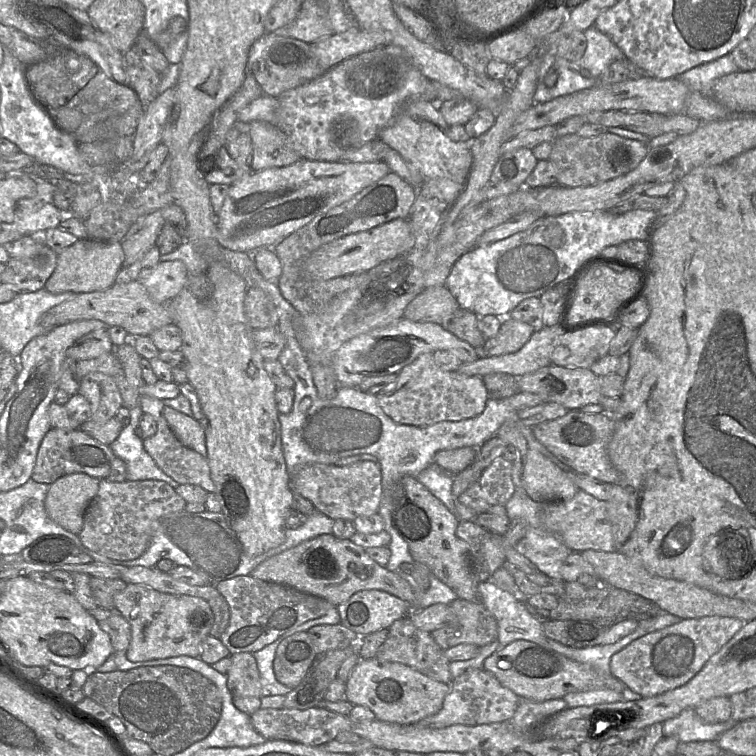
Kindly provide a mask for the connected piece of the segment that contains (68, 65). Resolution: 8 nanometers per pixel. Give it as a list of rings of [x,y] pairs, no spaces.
[[[51,43],[54,53],[26,67],[25,76],[36,101],[45,108],[65,106],[100,70],[87,56]]]

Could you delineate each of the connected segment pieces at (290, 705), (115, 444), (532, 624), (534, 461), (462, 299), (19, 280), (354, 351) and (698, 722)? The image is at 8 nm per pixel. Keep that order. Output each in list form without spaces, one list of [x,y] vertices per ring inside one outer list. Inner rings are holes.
[[[360,635],[344,649],[318,654],[301,683],[285,695],[283,708],[305,710],[324,700],[329,684],[337,678],[343,661],[352,653],[359,655]]]
[[[140,405],[130,409],[130,422],[109,445],[114,455],[126,464],[126,480],[159,480],[176,489],[180,484],[166,475],[144,448],[138,426],[142,411]]]
[[[503,567],[498,568],[488,581],[478,583],[477,591],[480,602],[494,615],[498,623],[498,641],[501,648],[516,640],[528,640],[543,648],[564,655],[564,651],[574,651],[573,648],[562,645],[546,637],[542,621],[532,615],[520,597],[520,590],[513,576]]]
[[[532,449],[526,453],[521,487],[537,502],[568,500],[579,490],[565,471]]]
[[[635,209],[623,214],[609,211],[569,212],[558,216],[542,217],[526,230],[505,239],[488,244],[475,245],[464,253],[451,267],[445,286],[459,307],[474,312],[477,316],[507,316],[521,301],[540,297],[558,283],[565,283],[575,269],[587,258],[600,253],[605,247],[619,245],[628,240],[647,240],[649,229],[657,217],[653,210]]]
[[[42,243],[36,255],[10,259],[5,264],[1,283],[13,286],[18,292],[38,291],[54,272],[57,259],[58,254]]]
[[[402,317],[385,327],[358,335],[345,342],[333,355],[332,365],[339,386],[356,387],[368,377],[398,374],[402,368],[423,353],[448,351],[462,363],[473,362],[481,356],[481,351],[466,341],[457,338],[441,324],[413,322]]]
[[[685,709],[677,717],[663,722],[663,737],[676,737],[679,742],[716,741],[730,725],[704,723],[693,709]]]

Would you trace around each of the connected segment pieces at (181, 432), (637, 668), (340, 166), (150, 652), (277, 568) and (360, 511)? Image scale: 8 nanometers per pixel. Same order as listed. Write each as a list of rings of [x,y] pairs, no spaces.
[[[169,406],[164,407],[164,416],[182,444],[206,458],[206,438],[201,422]]]
[[[706,616],[687,618],[635,639],[615,653],[610,661],[612,675],[643,698],[678,688],[693,678],[707,660],[743,626],[737,618]]]
[[[299,159],[291,165],[251,172],[229,187],[217,218],[217,242],[235,252],[274,247],[316,216],[350,200],[390,172],[383,161],[329,162]]]
[[[127,584],[115,594],[114,605],[131,628],[126,656],[132,662],[182,655],[200,657],[202,643],[210,635],[214,622],[214,614],[205,599],[164,593],[140,584]]]
[[[323,534],[273,555],[250,574],[266,582],[282,584],[298,591],[323,598],[337,606],[362,590],[376,589],[404,600],[412,608],[415,593],[412,586],[396,572],[388,570],[370,558],[365,549],[351,539]]]
[[[365,460],[345,466],[304,465],[290,478],[292,491],[310,500],[316,510],[334,520],[353,522],[358,516],[371,516],[379,512],[382,494],[381,469],[374,461]]]

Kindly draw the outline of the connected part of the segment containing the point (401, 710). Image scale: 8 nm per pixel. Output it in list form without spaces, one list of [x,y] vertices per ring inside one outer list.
[[[372,658],[360,659],[353,668],[346,683],[344,698],[353,706],[368,707],[380,721],[412,725],[438,713],[450,690],[450,684],[436,681],[407,665]]]

